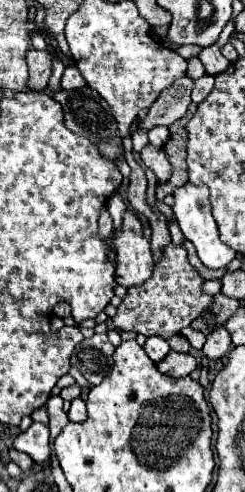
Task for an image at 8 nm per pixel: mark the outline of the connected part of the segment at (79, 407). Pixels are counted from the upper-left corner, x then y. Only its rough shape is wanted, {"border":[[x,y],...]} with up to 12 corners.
{"border":[[74,399],[68,419],[80,423],[86,419],[86,405]]}

